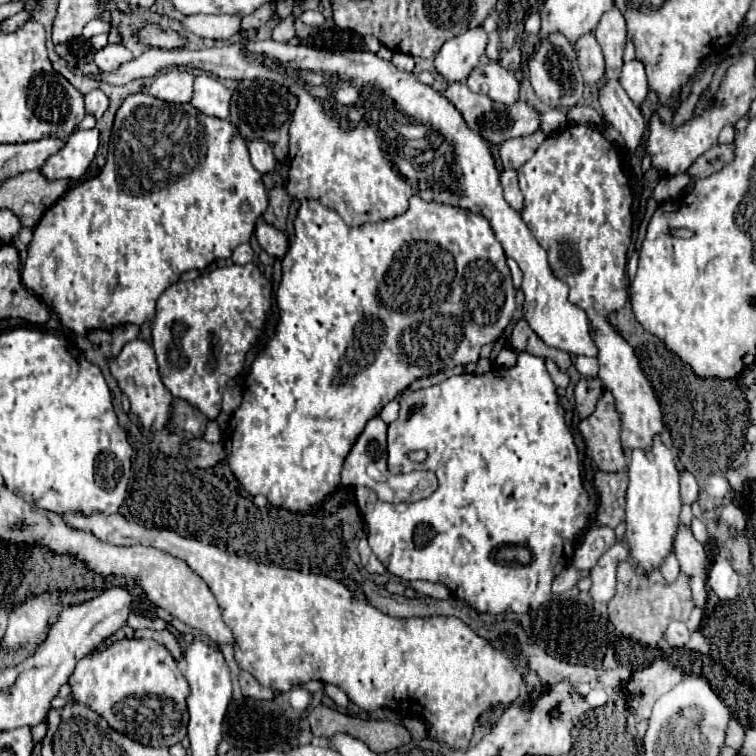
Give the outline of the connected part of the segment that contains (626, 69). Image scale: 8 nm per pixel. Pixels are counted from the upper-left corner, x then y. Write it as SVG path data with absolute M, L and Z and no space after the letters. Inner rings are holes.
M634 60L622 66L620 70L620 84L626 90L626 94L630 96L630 100L640 106L646 100L648 94L648 82L646 82L646 72L642 62Z

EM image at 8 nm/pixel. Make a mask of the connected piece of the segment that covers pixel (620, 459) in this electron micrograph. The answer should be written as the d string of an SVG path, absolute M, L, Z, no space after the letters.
M606 390L598 402L598 408L592 416L578 424L586 446L592 454L592 460L604 472L624 472L626 470L626 454L622 448L622 422L616 412L614 396Z

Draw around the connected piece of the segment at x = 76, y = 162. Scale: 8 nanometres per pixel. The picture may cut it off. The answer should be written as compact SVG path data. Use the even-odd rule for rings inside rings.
M98 130L74 132L66 146L40 168L46 180L80 180L98 150Z

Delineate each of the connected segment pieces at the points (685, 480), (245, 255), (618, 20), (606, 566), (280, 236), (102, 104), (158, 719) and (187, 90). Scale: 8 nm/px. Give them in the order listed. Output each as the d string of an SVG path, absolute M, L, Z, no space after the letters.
M682 470L682 478L680 478L680 496L686 504L692 504L698 498L698 482L694 478L694 474L690 474L688 470Z
M240 244L240 246L234 250L232 260L234 260L236 264L246 264L246 262L250 262L250 260L252 260L252 248L250 248L250 244Z
M616 6L602 16L598 28L594 30L594 36L602 48L606 68L612 68L612 70L620 68L622 52L626 44L626 20Z
M614 544L590 570L592 588L590 596L596 602L608 602L616 590L616 568L622 560L628 558L628 548L624 544Z
M258 222L256 224L256 240L258 244L262 246L262 250L266 250L270 256L276 256L276 258L282 258L288 250L288 240L284 236L284 232L280 232L274 224L268 224L268 222Z
M92 90L84 96L84 104L86 104L86 114L100 120L102 114L106 112L106 108L108 108L108 98L102 90Z
M120 640L100 654L88 654L70 676L72 698L98 712L114 730L146 746L172 746L186 736L188 682L170 652L154 640Z
M166 68L150 84L150 96L166 102L190 102L194 76L184 68Z

